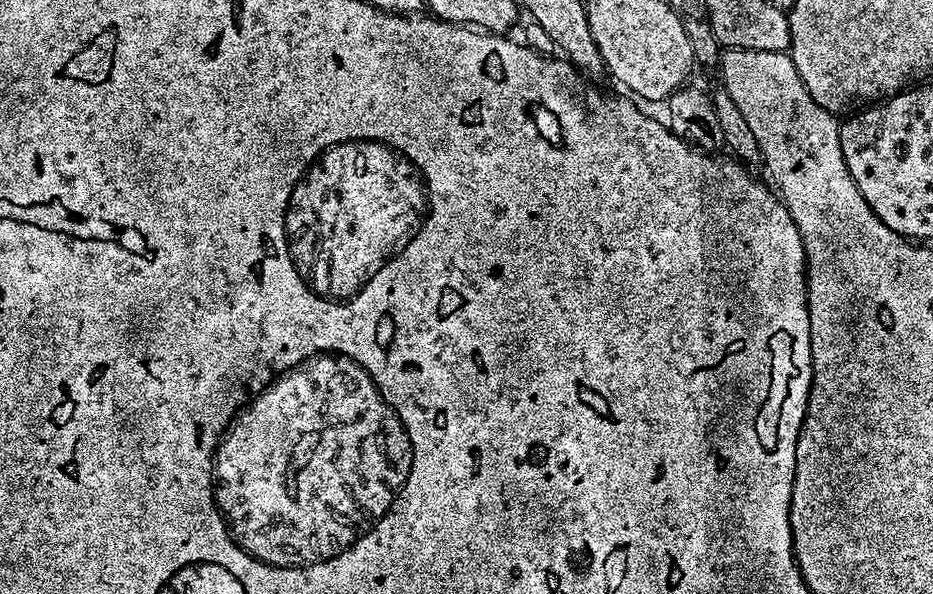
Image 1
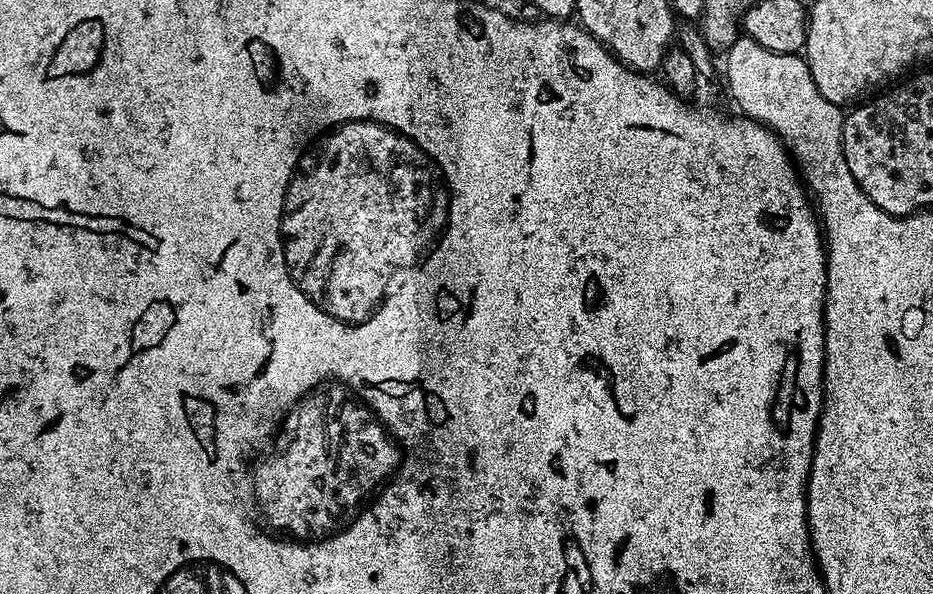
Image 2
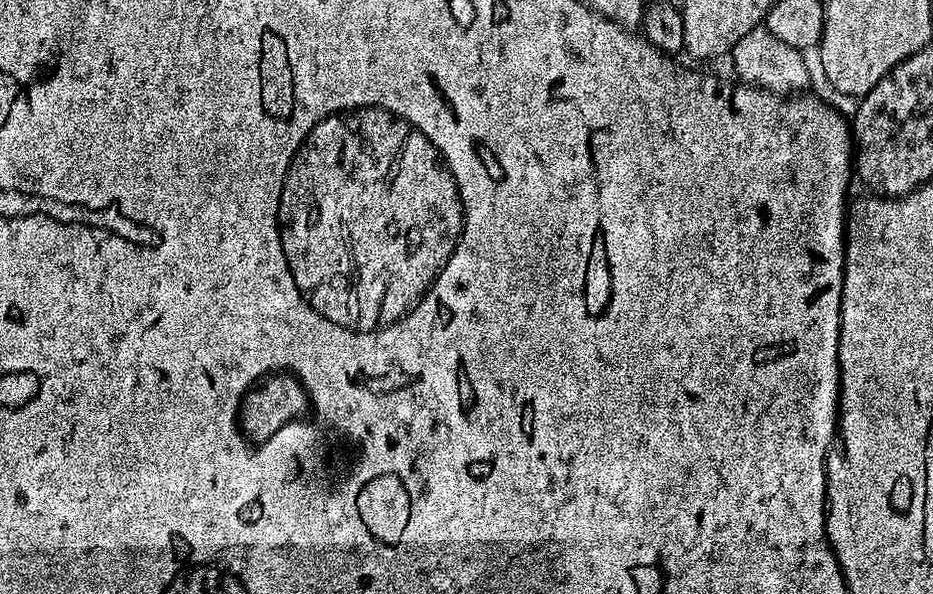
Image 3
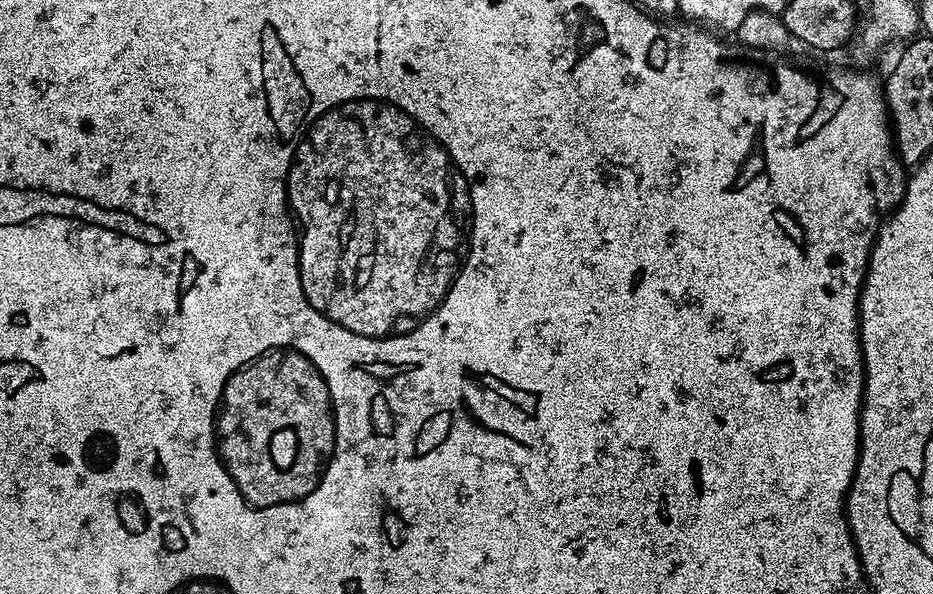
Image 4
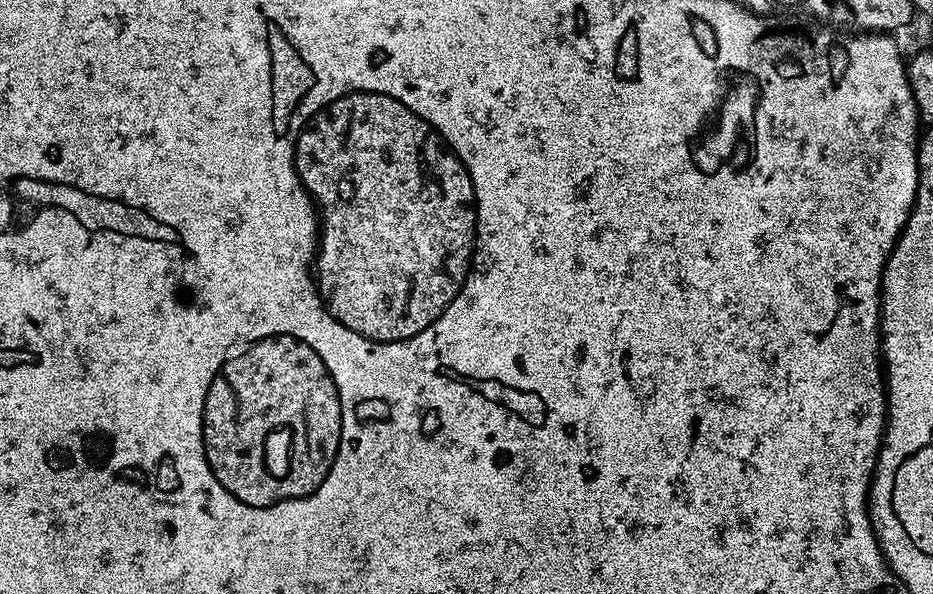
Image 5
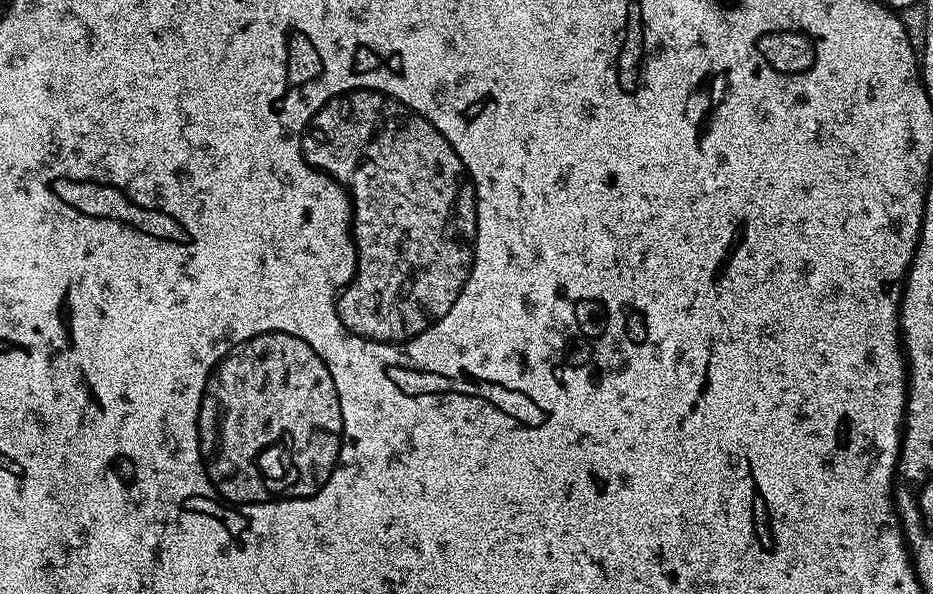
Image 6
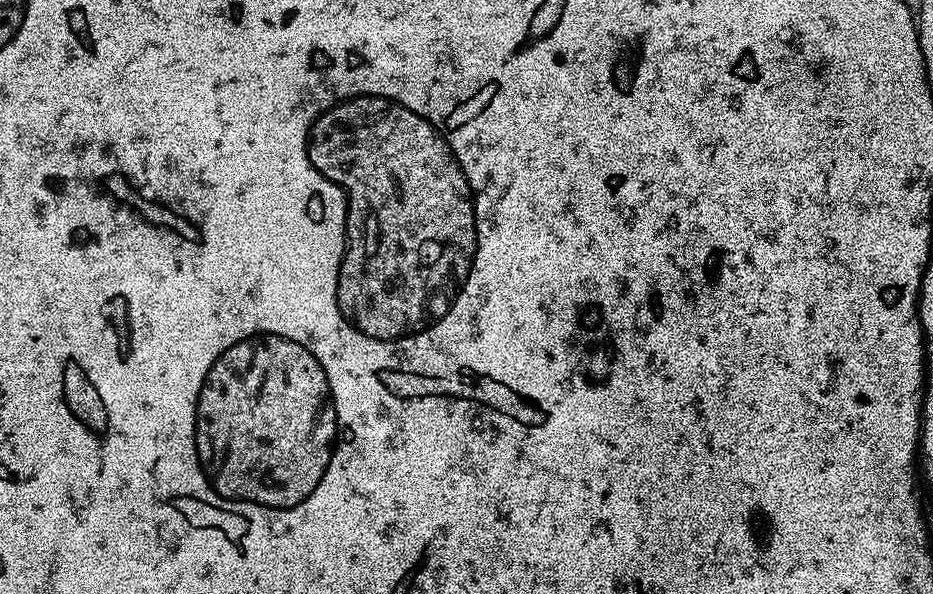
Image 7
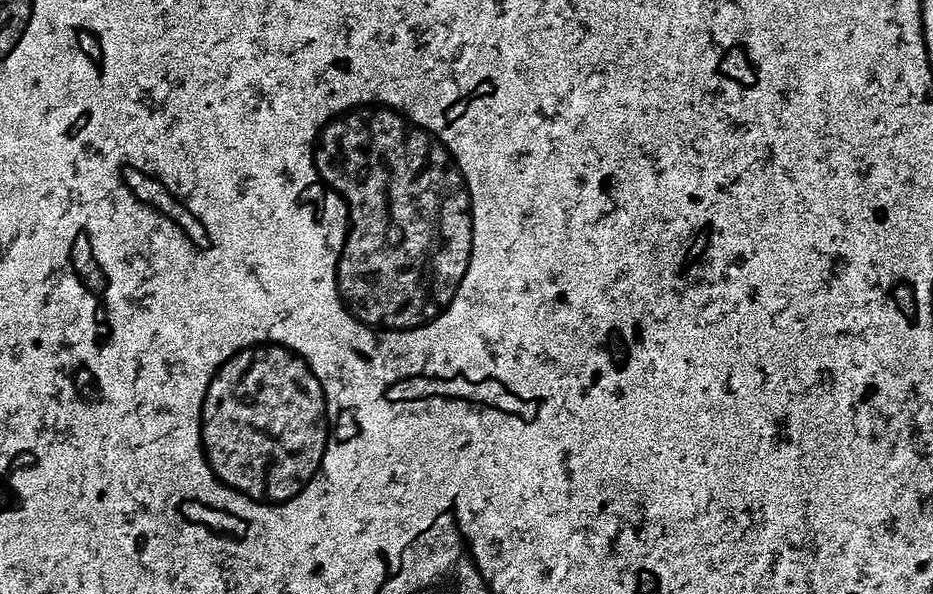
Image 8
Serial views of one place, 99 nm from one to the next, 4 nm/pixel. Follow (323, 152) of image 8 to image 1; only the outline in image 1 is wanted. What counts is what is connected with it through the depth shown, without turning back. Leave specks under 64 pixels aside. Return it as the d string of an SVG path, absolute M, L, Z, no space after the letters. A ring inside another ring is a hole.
M376 140L330 146L294 186L284 215L290 258L309 288L329 300L355 296L420 227L429 207L420 169Z

